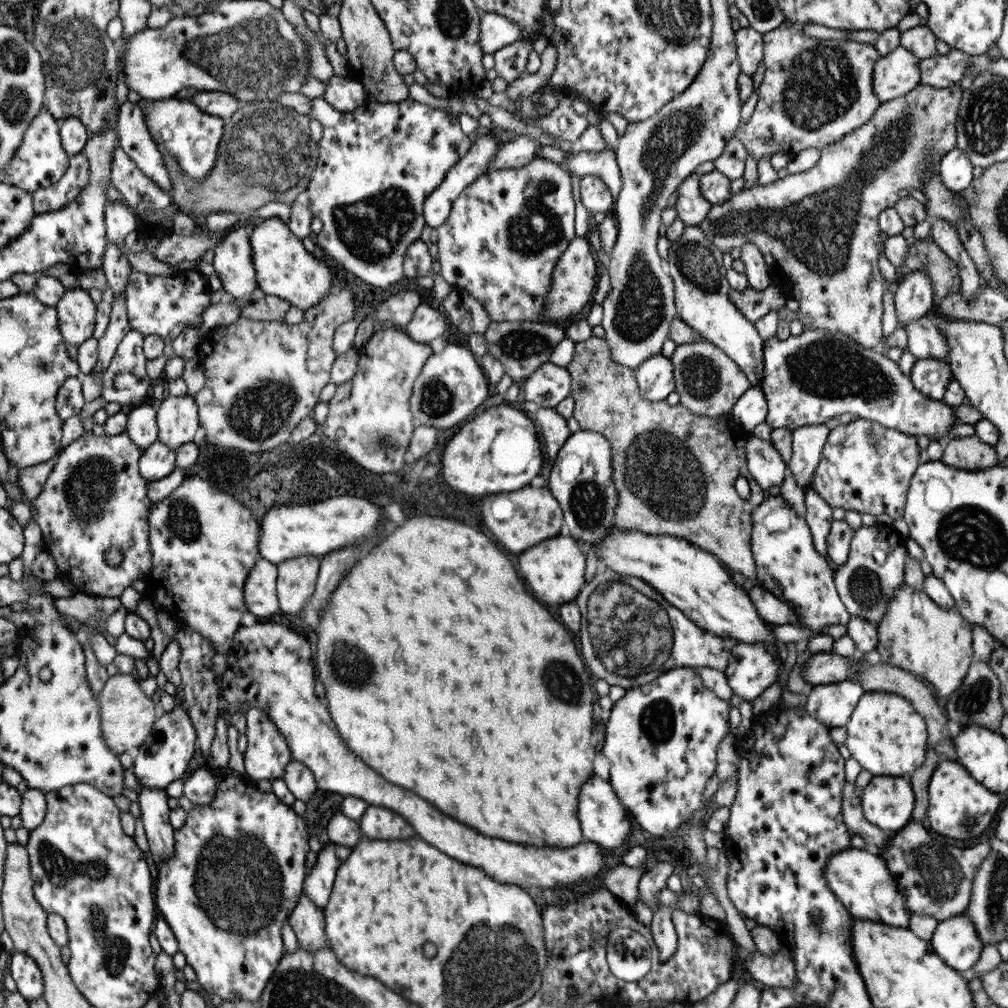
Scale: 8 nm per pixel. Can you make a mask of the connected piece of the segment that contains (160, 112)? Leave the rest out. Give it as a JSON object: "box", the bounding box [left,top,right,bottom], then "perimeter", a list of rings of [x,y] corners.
{"box":[136,97,225,181],"perimeter":[[[175,97],[155,101],[140,99],[136,104],[139,105],[151,140],[161,144],[161,147],[165,147],[178,168],[189,179],[193,181],[205,179],[209,175],[209,171],[213,169],[225,120],[217,116],[210,116],[199,110],[190,101],[182,101]]]}

